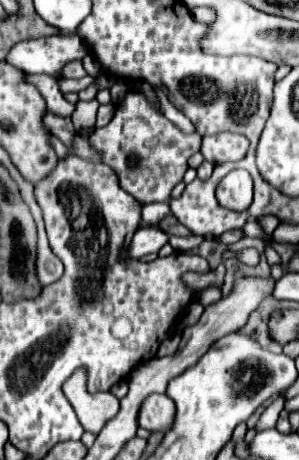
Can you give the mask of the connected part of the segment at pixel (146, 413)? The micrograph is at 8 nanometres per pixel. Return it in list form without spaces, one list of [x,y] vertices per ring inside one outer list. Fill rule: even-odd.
[[[152,394],[152,398],[148,398],[148,402],[140,408],[140,428],[166,434],[172,428],[174,414],[174,402],[168,396]]]

